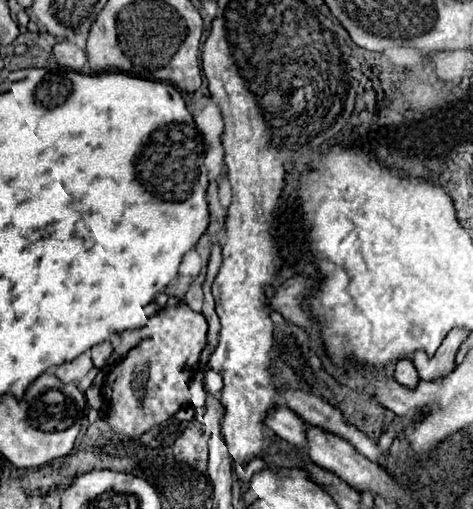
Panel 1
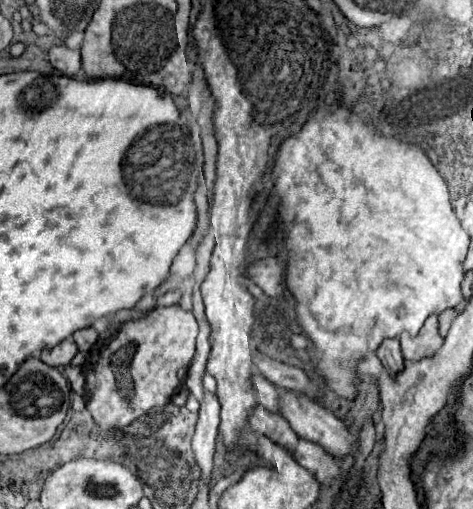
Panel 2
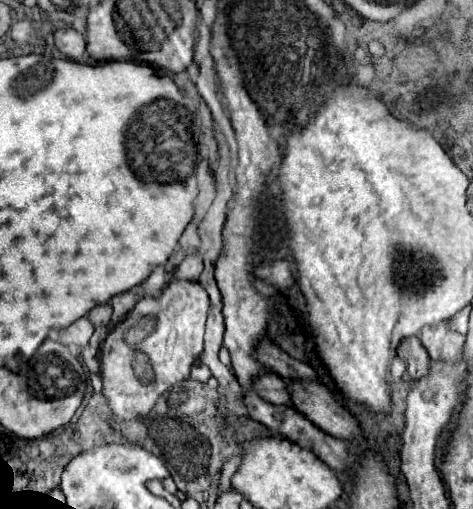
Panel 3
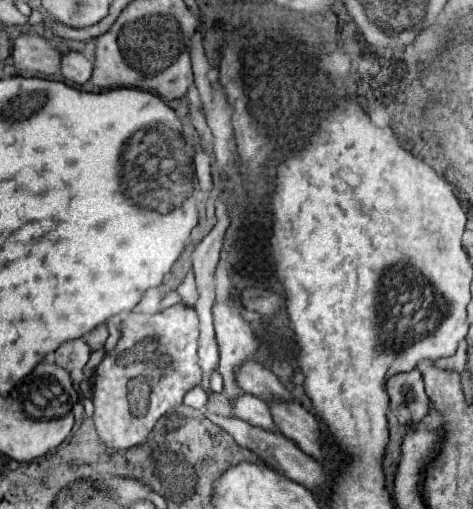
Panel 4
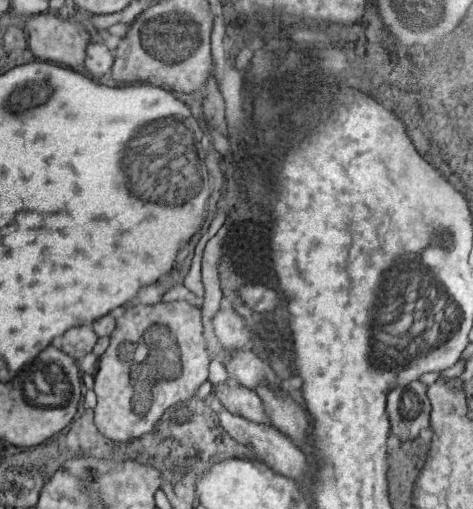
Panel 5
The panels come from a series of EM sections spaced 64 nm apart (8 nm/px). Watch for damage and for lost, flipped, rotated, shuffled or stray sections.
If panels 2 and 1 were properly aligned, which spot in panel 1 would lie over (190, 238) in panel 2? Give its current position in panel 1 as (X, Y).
(197, 234)

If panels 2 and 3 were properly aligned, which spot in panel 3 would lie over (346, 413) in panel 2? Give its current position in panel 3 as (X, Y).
(371, 411)

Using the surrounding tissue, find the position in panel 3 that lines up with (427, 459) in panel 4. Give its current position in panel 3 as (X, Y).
(434, 423)

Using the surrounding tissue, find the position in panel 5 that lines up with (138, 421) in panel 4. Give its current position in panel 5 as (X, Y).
(139, 414)

